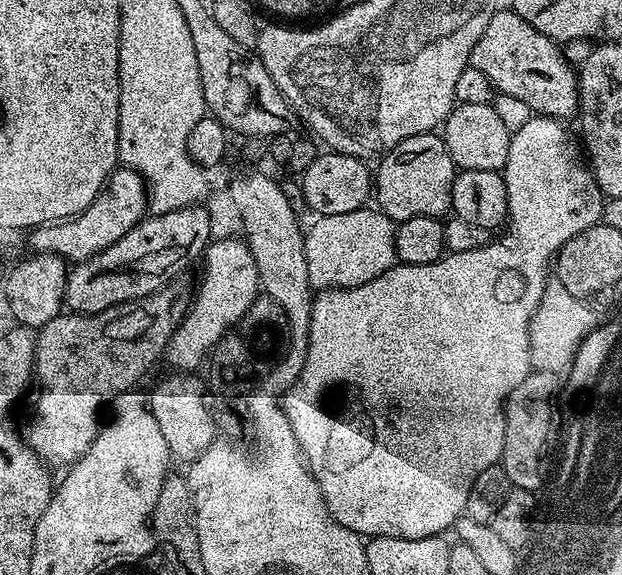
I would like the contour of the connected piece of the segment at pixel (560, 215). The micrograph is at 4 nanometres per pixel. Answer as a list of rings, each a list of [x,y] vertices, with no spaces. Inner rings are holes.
[[[534,115],[512,134],[510,155],[506,155],[502,170],[508,196],[508,220],[497,241],[496,238],[489,240],[488,244],[476,247],[474,251],[445,252],[434,263],[397,263],[378,275],[378,279],[370,279],[370,283],[349,289],[325,289],[315,294],[310,315],[306,363],[296,382],[283,394],[282,404],[286,419],[294,431],[294,439],[298,441],[304,464],[314,475],[318,487],[322,487],[326,507],[330,507],[332,517],[342,523],[342,527],[360,534],[361,538],[422,539],[447,534],[447,529],[449,532],[456,520],[465,516],[466,499],[470,495],[474,479],[478,479],[478,475],[482,475],[486,467],[497,464],[504,456],[504,406],[508,396],[533,372],[530,323],[538,311],[538,303],[542,303],[544,298],[556,254],[567,241],[574,239],[574,235],[586,231],[591,225],[601,224],[604,216],[604,193],[598,187],[587,160],[582,156],[577,138],[572,138],[564,125],[567,124],[563,120]]]

